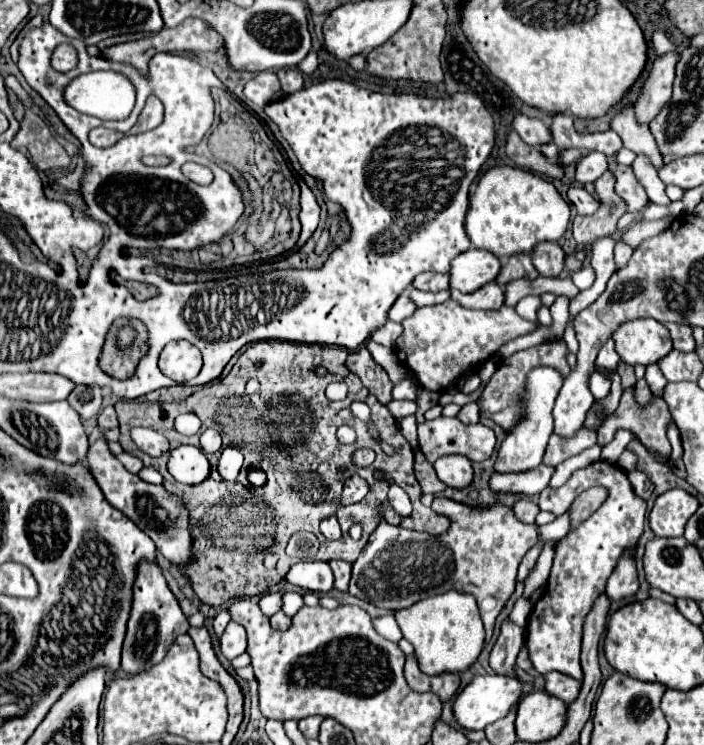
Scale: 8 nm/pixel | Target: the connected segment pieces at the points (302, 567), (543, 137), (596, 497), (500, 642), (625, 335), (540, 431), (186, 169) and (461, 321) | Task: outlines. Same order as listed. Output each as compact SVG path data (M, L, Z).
M297 562L287 572L285 580L293 586L311 590L311 592L329 592L333 590L333 572L327 562Z
M515 114L515 118L513 118L513 130L529 146L535 146L535 148L539 148L541 144L551 142L551 130L539 118L529 118L525 114Z
M589 488L585 492L581 492L575 502L571 504L571 528L579 526L583 520L587 520L607 498L607 490L605 488Z
M505 618L501 624L501 634L491 650L489 658L491 668L503 676L515 676L513 664L523 644L525 644L525 628L519 628L509 618Z
M633 320L613 334L615 350L623 362L635 364L655 364L673 350L671 334L657 320Z
M539 366L539 368L529 372L527 394L525 394L525 400L523 400L525 414L523 414L521 422L507 434L505 442L501 444L497 462L493 464L495 472L523 472L523 470L533 470L535 466L541 464L547 440L553 434L553 414L551 414L551 410L555 406L555 398L559 394L561 386L563 386L563 378L553 368Z
M185 162L183 168L181 168L181 172L183 172L189 180L193 180L195 184L209 184L209 182L213 180L211 170L205 168L205 166L201 166L201 164L197 164L197 162Z
M449 298L443 304L417 308L403 320L403 334L397 338L395 354L405 368L417 374L427 390L443 392L465 370L481 366L507 340L527 334L533 328L535 324L519 318L511 306L503 306L501 310L471 310Z

